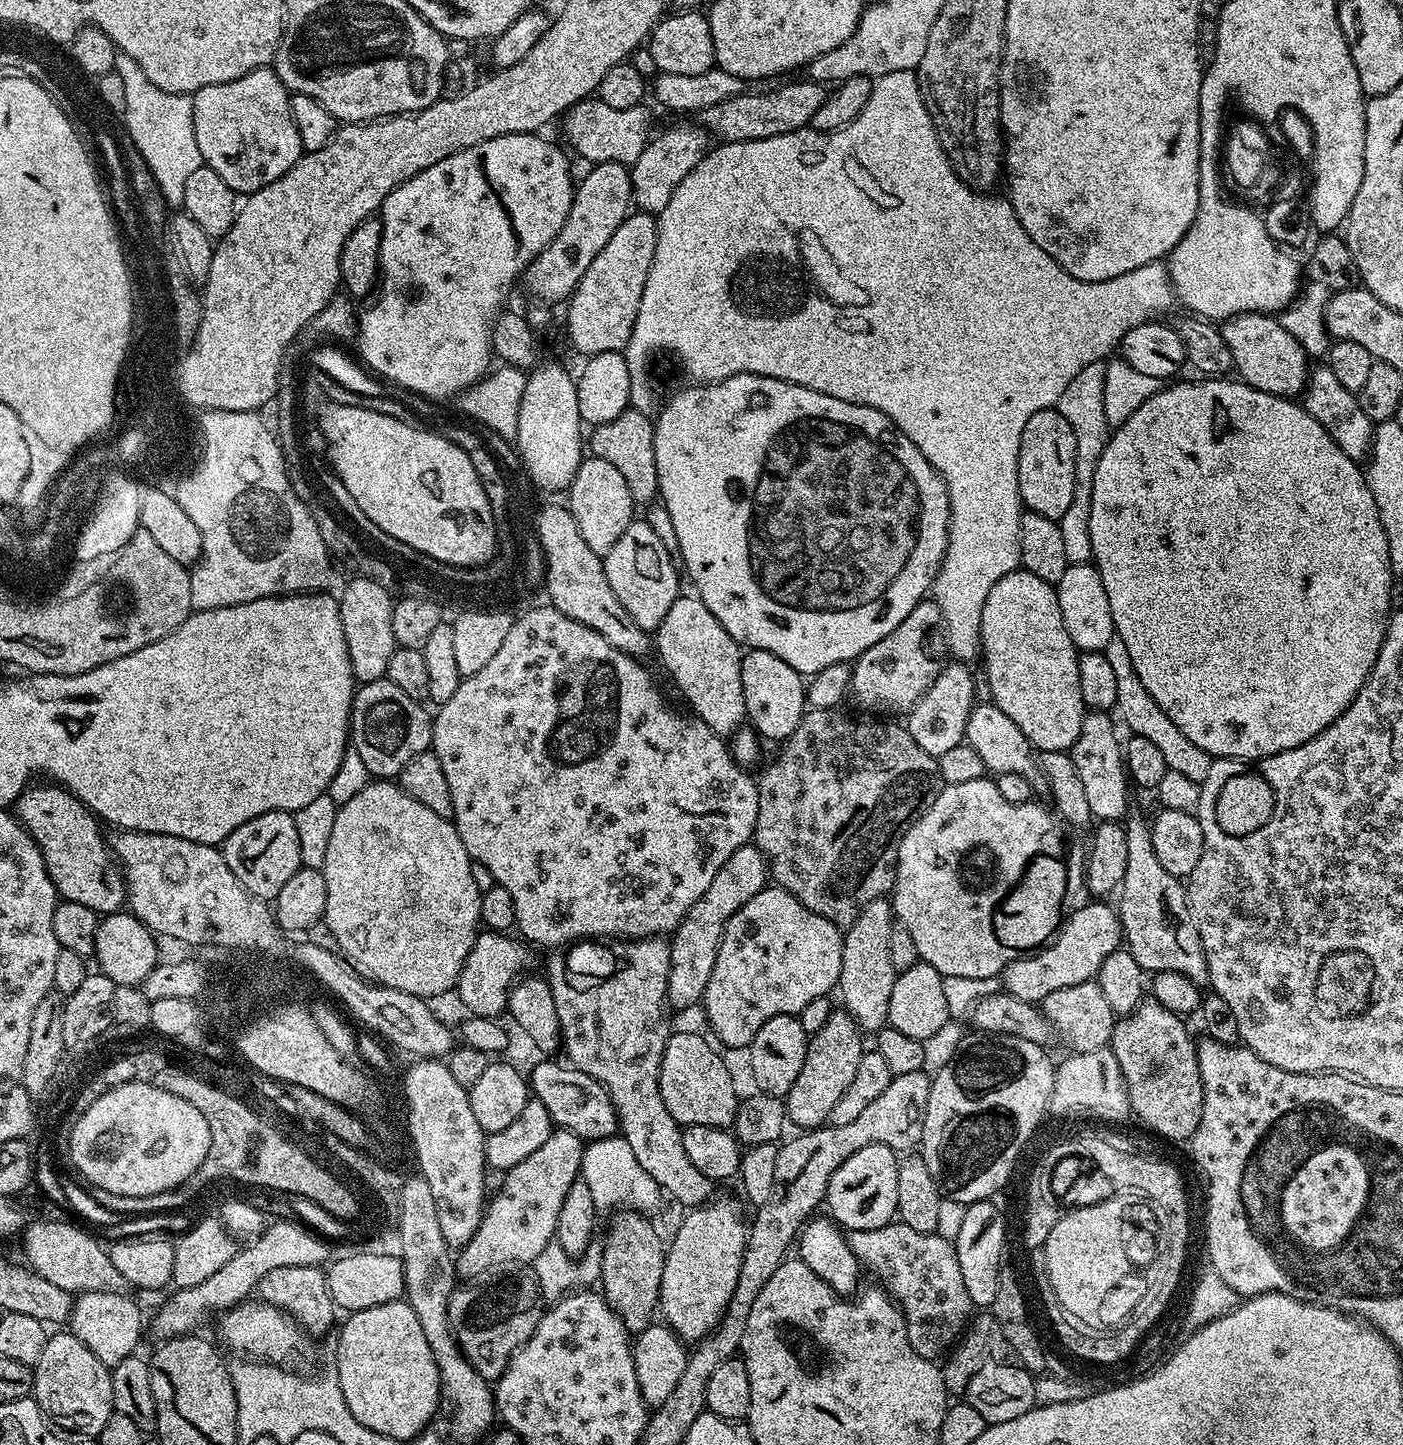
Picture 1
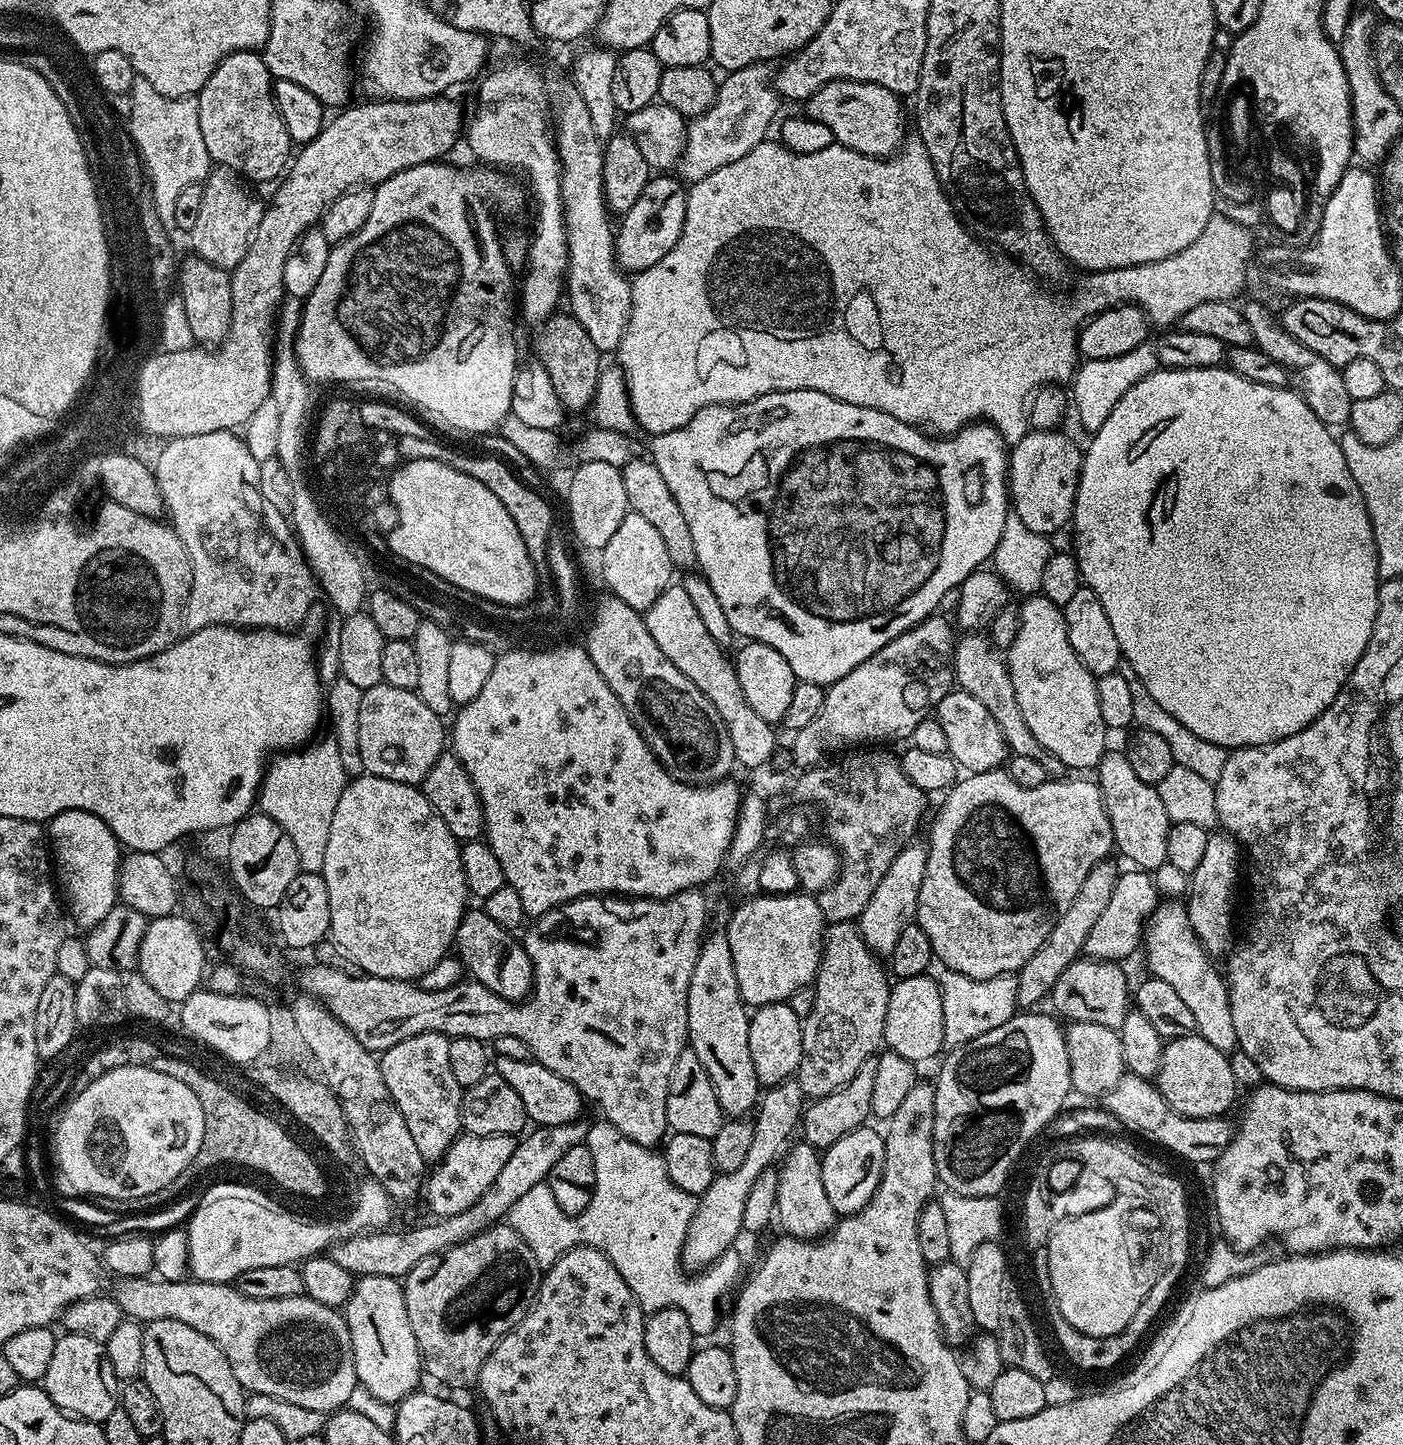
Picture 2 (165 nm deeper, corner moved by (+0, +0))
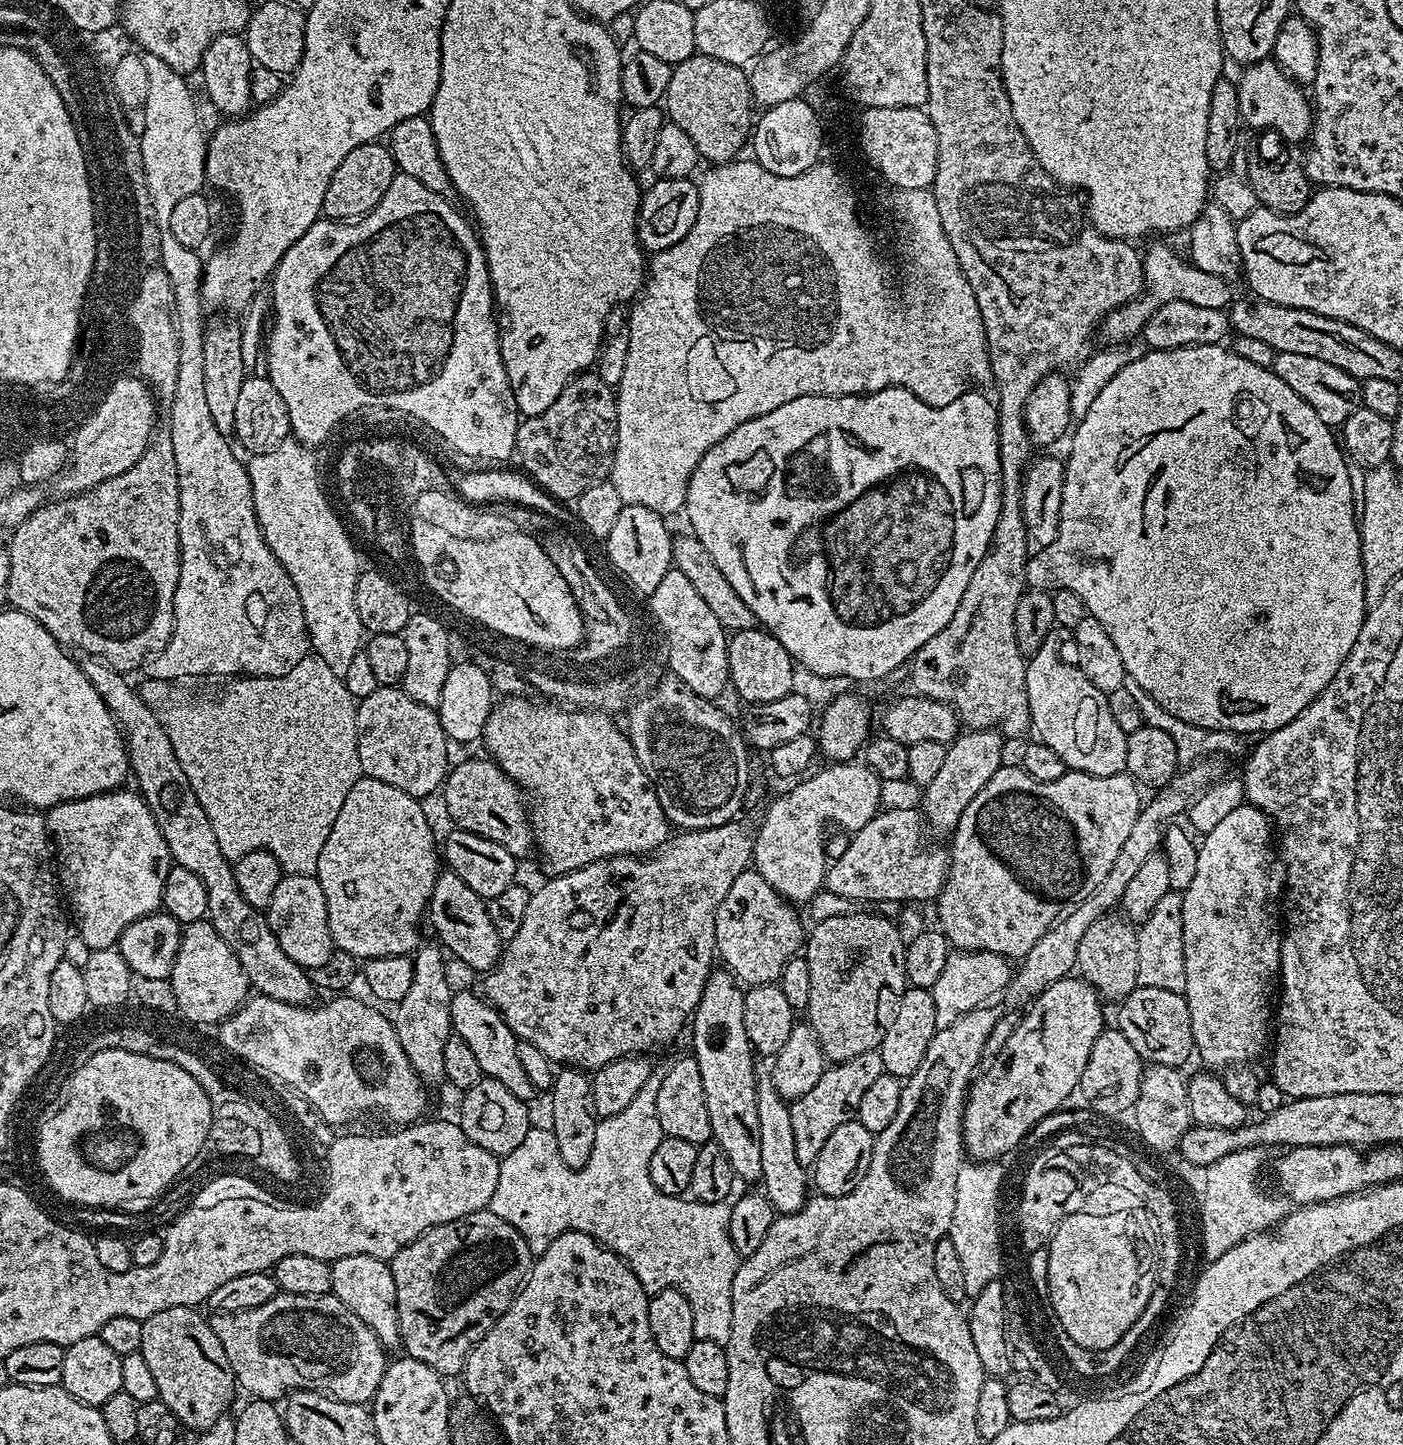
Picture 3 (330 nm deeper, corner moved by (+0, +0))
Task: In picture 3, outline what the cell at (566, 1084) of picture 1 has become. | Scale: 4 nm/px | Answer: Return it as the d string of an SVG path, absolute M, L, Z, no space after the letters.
M457 991L452 998L452 1031L455 1035L470 1046L470 1051L475 1055L478 1066L482 1066L484 1076L490 1080L502 1082L514 1098L528 1102L534 1095L534 1089L530 1078L526 1078L526 1069L518 1058L518 1046L520 1041L510 1030L508 1023L502 1018L502 1014L488 1003L483 995L475 996L472 992Z

